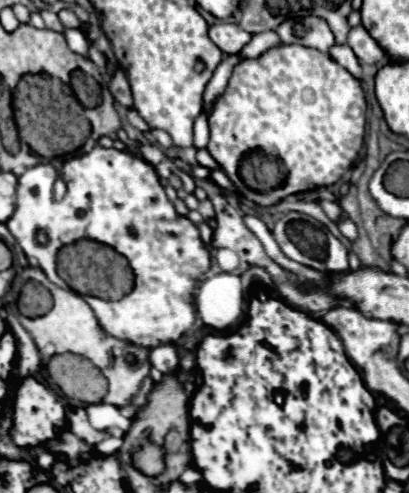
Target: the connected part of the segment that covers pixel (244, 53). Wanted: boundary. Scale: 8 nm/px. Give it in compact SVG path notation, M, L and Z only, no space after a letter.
M258 33L252 37L252 41L240 51L240 57L244 59L256 59L258 55L262 55L264 51L268 51L270 47L276 45L276 39L274 35L268 35L268 33Z

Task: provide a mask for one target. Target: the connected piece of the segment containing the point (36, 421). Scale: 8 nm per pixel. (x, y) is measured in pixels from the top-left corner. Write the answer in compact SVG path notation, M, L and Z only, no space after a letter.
M26 377L18 391L16 391L16 403L14 403L14 443L18 447L38 447L62 433L66 425L64 417L64 405L58 401L58 397L48 391L42 383L38 383L32 377Z

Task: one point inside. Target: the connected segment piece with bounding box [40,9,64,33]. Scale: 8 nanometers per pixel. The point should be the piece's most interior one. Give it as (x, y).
(50, 18)

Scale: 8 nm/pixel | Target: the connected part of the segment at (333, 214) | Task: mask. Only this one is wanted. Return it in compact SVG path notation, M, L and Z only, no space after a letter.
M320 201L320 205L322 205L324 213L326 213L334 223L338 223L338 221L340 221L342 209L340 209L340 205L338 205L338 203L334 203L334 201Z

